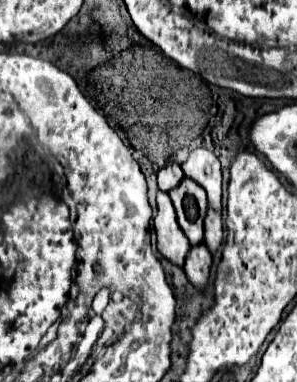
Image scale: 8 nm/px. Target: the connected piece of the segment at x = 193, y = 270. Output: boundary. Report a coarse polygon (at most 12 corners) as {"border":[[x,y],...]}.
{"border":[[193,245],[185,257],[185,273],[197,287],[205,287],[211,251]]}

